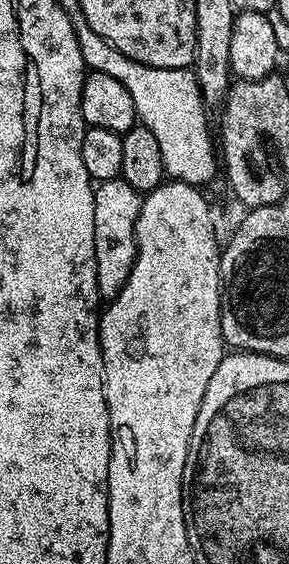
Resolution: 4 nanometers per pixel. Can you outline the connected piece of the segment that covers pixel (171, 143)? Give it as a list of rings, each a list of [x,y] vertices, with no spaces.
[[[79,20],[74,23],[75,35],[79,38],[79,47],[83,57],[83,65],[88,71],[96,70],[105,72],[105,76],[113,76],[113,80],[125,84],[129,96],[133,96],[133,108],[138,121],[153,132],[153,136],[160,145],[164,173],[174,181],[189,183],[191,186],[202,187],[212,180],[216,170],[219,170],[219,158],[217,148],[213,146],[211,132],[207,124],[206,103],[203,101],[203,94],[199,91],[199,85],[195,80],[194,69],[174,70],[173,68],[153,68],[140,62],[129,60],[113,44],[109,44],[93,28],[89,28],[86,22]]]

